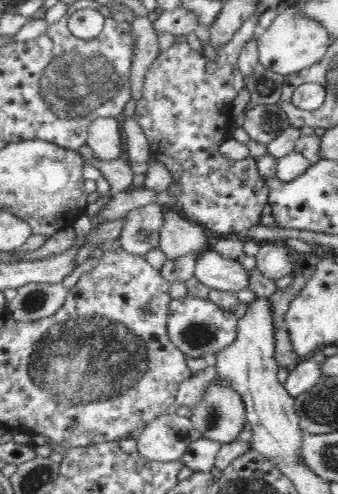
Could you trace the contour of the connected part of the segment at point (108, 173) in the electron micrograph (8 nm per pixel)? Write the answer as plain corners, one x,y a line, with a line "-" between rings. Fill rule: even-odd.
87,143
83,144
78,152
84,159
84,163
97,167
103,174
102,178
110,184
111,192
107,195
107,198
112,197
115,193
127,190
132,185
134,173
128,166
128,161
122,158
101,160
93,154
91,146

